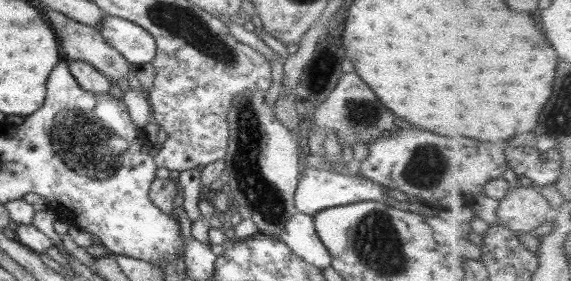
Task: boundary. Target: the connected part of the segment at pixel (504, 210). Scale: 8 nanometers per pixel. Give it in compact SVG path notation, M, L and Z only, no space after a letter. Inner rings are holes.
M518 185L500 200L498 216L502 226L516 233L531 234L551 219L554 212L551 203L541 195L538 188Z

